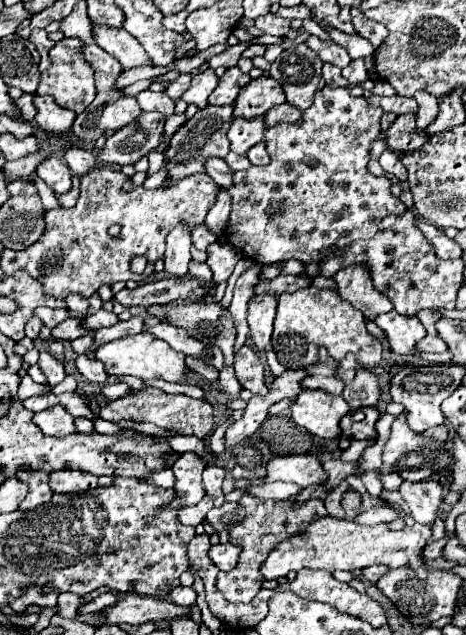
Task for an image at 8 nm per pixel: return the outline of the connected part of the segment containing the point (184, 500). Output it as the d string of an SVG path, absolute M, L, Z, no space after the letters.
M182 453L172 467L176 475L178 499L174 499L170 507L182 509L188 505L196 505L206 495L202 487L202 471L206 467L206 461L196 453Z

